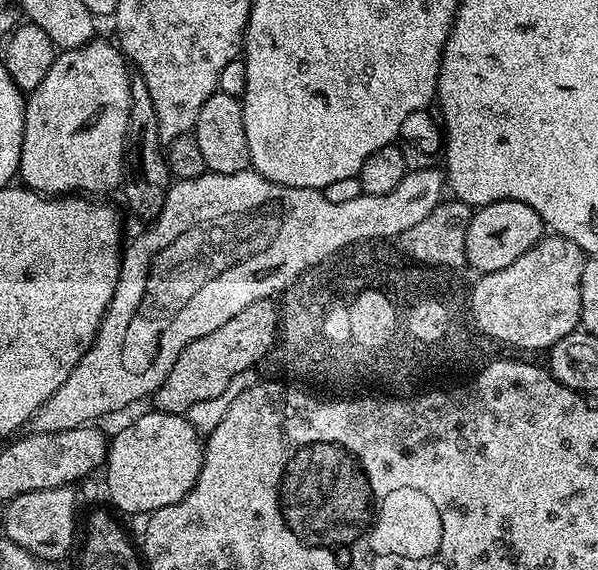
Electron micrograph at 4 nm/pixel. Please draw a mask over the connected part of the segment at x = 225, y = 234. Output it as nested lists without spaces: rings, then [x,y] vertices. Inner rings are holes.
[[[427,168],[424,170],[411,170],[384,196],[372,196],[371,194],[362,194],[356,200],[348,200],[344,204],[332,204],[332,200],[326,198],[321,190],[309,190],[308,188],[288,188],[284,184],[276,184],[268,180],[263,174],[258,174],[254,169],[241,170],[235,174],[212,174],[204,173],[196,176],[192,180],[177,179],[171,185],[170,191],[166,193],[164,208],[160,208],[160,216],[156,216],[153,222],[145,227],[146,231],[135,240],[134,243],[125,247],[122,255],[122,267],[120,276],[116,280],[116,292],[108,304],[106,314],[102,317],[100,328],[96,332],[94,342],[88,348],[88,352],[72,368],[68,380],[36,408],[36,412],[30,417],[28,430],[31,434],[43,434],[44,432],[68,432],[72,428],[80,428],[97,423],[97,418],[106,418],[109,414],[114,414],[117,410],[122,410],[125,406],[130,406],[133,402],[138,402],[141,398],[149,399],[155,390],[164,384],[168,372],[172,372],[172,364],[176,364],[176,356],[192,344],[192,340],[200,340],[200,336],[208,336],[208,332],[216,332],[220,324],[228,324],[236,312],[244,312],[248,304],[256,304],[256,300],[265,298],[273,299],[283,292],[298,279],[304,271],[309,270],[311,266],[320,264],[325,258],[330,258],[338,251],[343,250],[345,246],[350,246],[354,242],[368,242],[371,240],[394,240],[397,239],[405,230],[412,228],[415,224],[420,224],[438,206],[438,203],[444,198],[444,174],[441,169]]]

